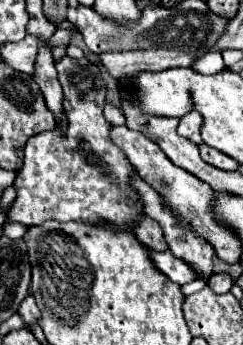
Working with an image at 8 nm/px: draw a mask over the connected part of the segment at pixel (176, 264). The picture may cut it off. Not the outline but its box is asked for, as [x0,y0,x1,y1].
[153,249,201,285]

